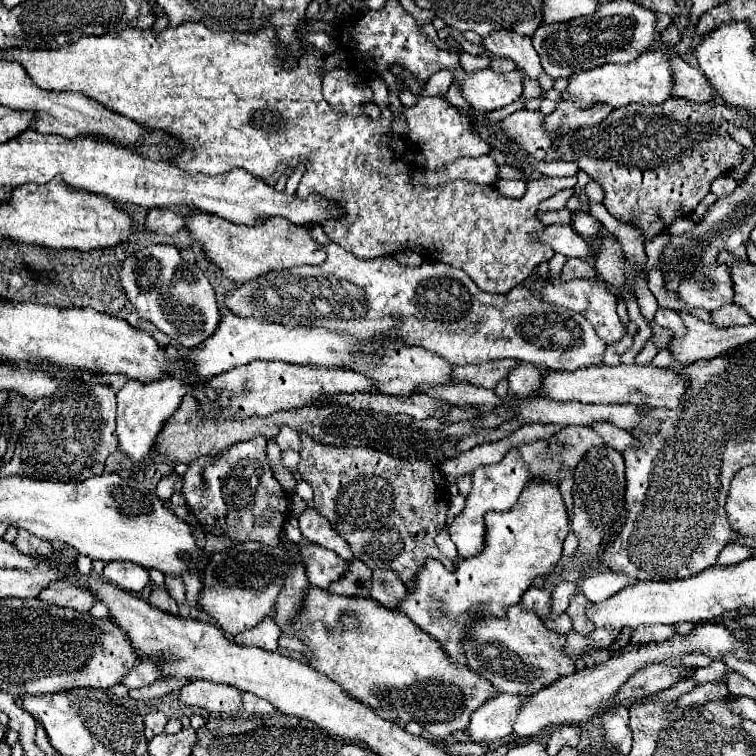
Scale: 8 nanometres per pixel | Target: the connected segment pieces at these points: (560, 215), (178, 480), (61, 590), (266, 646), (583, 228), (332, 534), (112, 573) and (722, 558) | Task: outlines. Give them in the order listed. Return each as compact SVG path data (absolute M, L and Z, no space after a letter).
M558 210L558 212L548 212L548 214L544 214L542 218L540 218L544 224L560 224L560 226L564 226L564 224L572 224L572 212L570 210Z
M172 472L172 474L164 476L164 478L158 482L158 486L156 486L156 496L166 502L166 500L170 500L170 496L172 496L174 492L180 492L180 490L182 490L182 476L178 476L178 474Z
M62 578L62 580L54 582L52 586L48 586L46 590L40 592L40 598L46 604L70 606L80 612L88 612L96 602L96 594L78 586L72 578Z
M268 616L252 630L246 630L246 632L240 632L238 636L234 636L234 642L240 646L256 646L262 650L276 650L278 638L280 638L280 630L278 630L276 622Z
M578 212L578 214L574 214L574 230L580 234L580 236L584 236L584 238L588 238L588 236L596 236L598 232L602 232L602 224L592 216L592 214L586 214L586 212Z
M306 508L306 512L302 512L298 520L300 520L302 536L308 542L334 550L344 560L354 560L350 544L344 538L340 538L340 534L330 526L330 522L322 518L318 512L312 512L312 508Z
M108 562L102 576L126 592L140 592L150 582L148 570L134 562Z
M730 544L730 546L724 546L718 560L716 560L716 566L734 566L734 564L740 564L744 560L750 560L754 556L754 548L748 548L748 546L740 546L740 544Z

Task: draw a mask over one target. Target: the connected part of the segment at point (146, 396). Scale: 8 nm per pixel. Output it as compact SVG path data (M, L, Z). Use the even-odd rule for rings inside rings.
M162 378L158 382L136 382L128 380L126 386L118 392L118 450L126 454L132 462L140 462L154 452L156 438L164 422L178 410L182 396L188 392L188 386L178 378Z

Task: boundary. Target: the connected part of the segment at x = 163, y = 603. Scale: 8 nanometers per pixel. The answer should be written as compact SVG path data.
M154 584L148 602L150 602L152 606L156 606L158 610L164 610L164 612L168 612L168 614L178 614L178 604L168 596L168 592L166 592L164 586L156 586L156 584Z

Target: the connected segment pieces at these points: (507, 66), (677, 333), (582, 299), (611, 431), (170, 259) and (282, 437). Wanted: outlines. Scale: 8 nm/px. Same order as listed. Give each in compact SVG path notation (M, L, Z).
M494 58L490 68L494 72L512 72L512 70L516 70L516 64L512 60L508 60L508 58Z
M658 308L654 322L662 328L668 328L674 334L674 338L682 338L682 334L686 334L686 326L684 326L684 322L682 322L682 318L678 316L676 310Z
M570 280L566 284L564 282L562 284L560 282L546 282L538 290L538 300L548 302L548 304L556 304L556 306L564 306L568 310L582 314L594 326L598 338L602 338L602 342L606 342L606 344L622 340L622 336L626 336L626 332L628 332L626 324L618 318L616 296L600 280Z
M598 422L598 424L592 424L592 428L604 438L606 446L610 446L610 448L614 448L618 452L624 452L630 446L636 446L636 438L632 434L628 434L626 430L614 426L614 424Z
M148 246L128 256L120 270L120 282L138 314L186 350L196 348L218 328L220 314L214 288L204 272L196 264L184 260L174 246Z
M282 428L280 430L280 434L276 436L276 442L278 442L278 446L282 448L282 450L300 450L300 436L298 436L298 432L296 430L292 430L292 428Z

